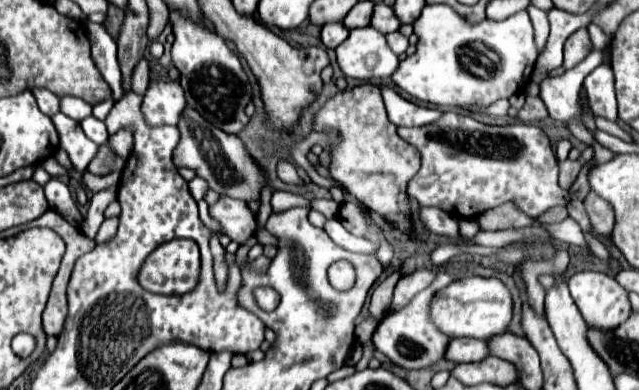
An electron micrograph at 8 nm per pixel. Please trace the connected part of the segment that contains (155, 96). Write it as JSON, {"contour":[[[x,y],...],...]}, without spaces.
{"contour":[[[148,59],[148,69],[156,75],[144,93],[142,115],[146,125],[176,125],[182,109],[186,107],[184,89],[178,79],[170,79],[168,69],[160,61]]]}

